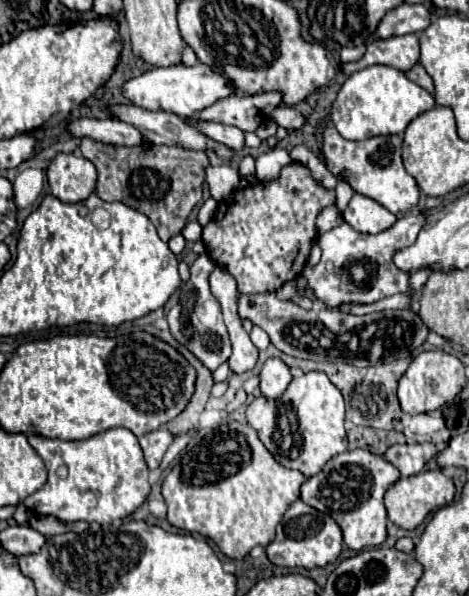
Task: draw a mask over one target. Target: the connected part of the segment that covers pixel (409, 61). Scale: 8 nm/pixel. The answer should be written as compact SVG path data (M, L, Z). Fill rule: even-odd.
M399 35L389 39L373 41L367 47L367 53L357 63L343 65L343 73L351 75L353 71L365 69L369 65L389 65L399 71L409 71L419 63L419 39L417 35Z

